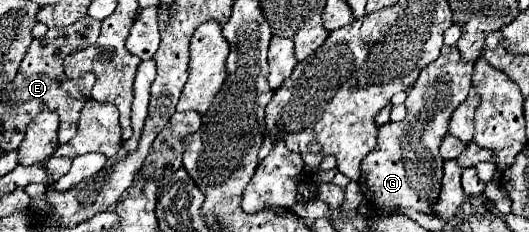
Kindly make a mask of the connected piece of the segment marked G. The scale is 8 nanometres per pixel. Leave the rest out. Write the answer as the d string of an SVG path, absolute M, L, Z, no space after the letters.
M442 47L442 53L436 61L432 61L424 71L420 71L420 77L416 83L410 87L408 97L406 97L406 109L408 115L400 123L386 123L378 129L378 143L374 151L370 151L360 167L362 175L358 179L360 191L364 197L374 203L378 209L416 209L422 213L432 215L432 203L436 201L436 193L440 191L440 179L442 179L442 165L444 161L438 155L440 143L444 135L448 133L448 121L452 111L468 97L468 91L472 87L472 73L474 67L472 63L464 63L456 51L456 47Z

